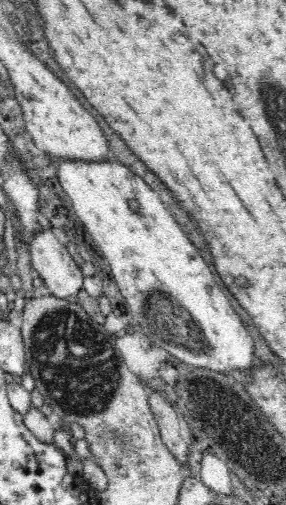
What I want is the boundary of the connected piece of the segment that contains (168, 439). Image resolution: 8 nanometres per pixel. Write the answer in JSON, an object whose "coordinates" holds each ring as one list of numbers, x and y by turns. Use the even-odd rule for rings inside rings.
{"coordinates":[[149,389,149,407,158,423,162,441,172,451,180,466,186,465,187,467,189,445,182,438,182,434,180,434,182,430,180,430,178,412,176,413,172,404,163,396,163,393,151,389]]}

